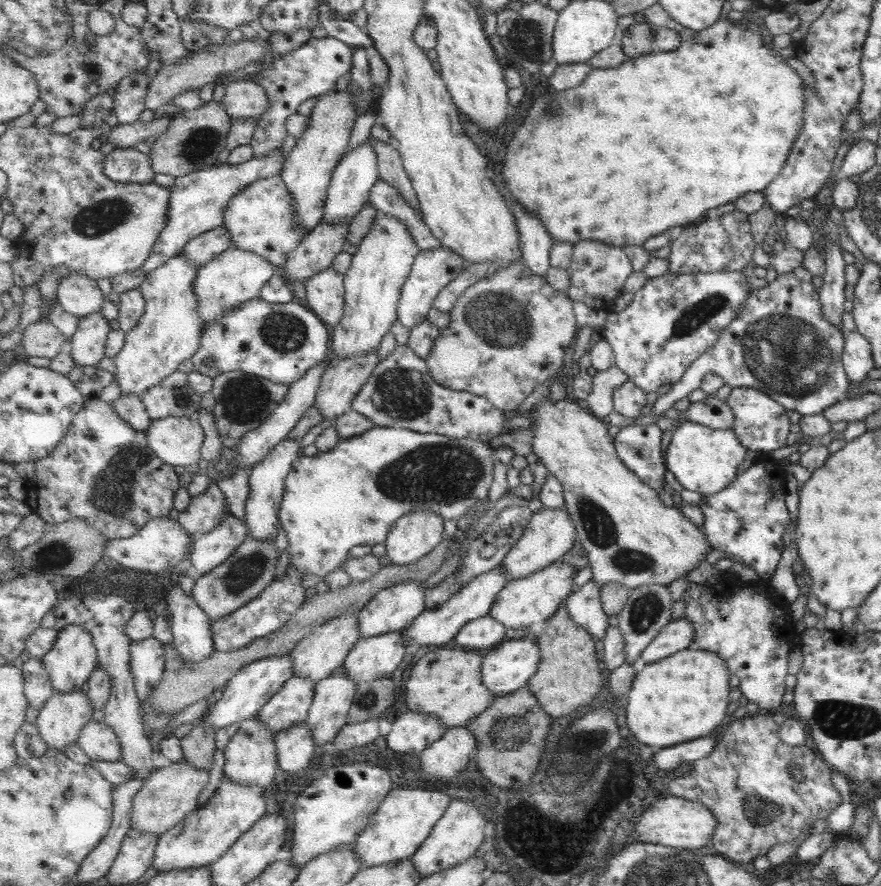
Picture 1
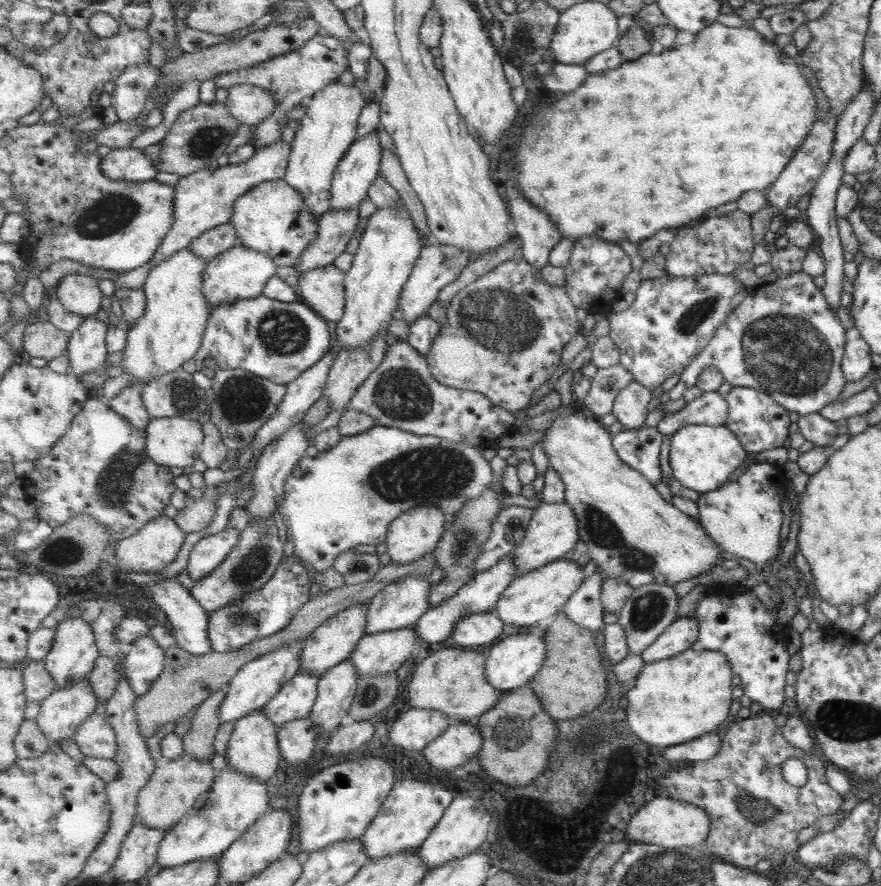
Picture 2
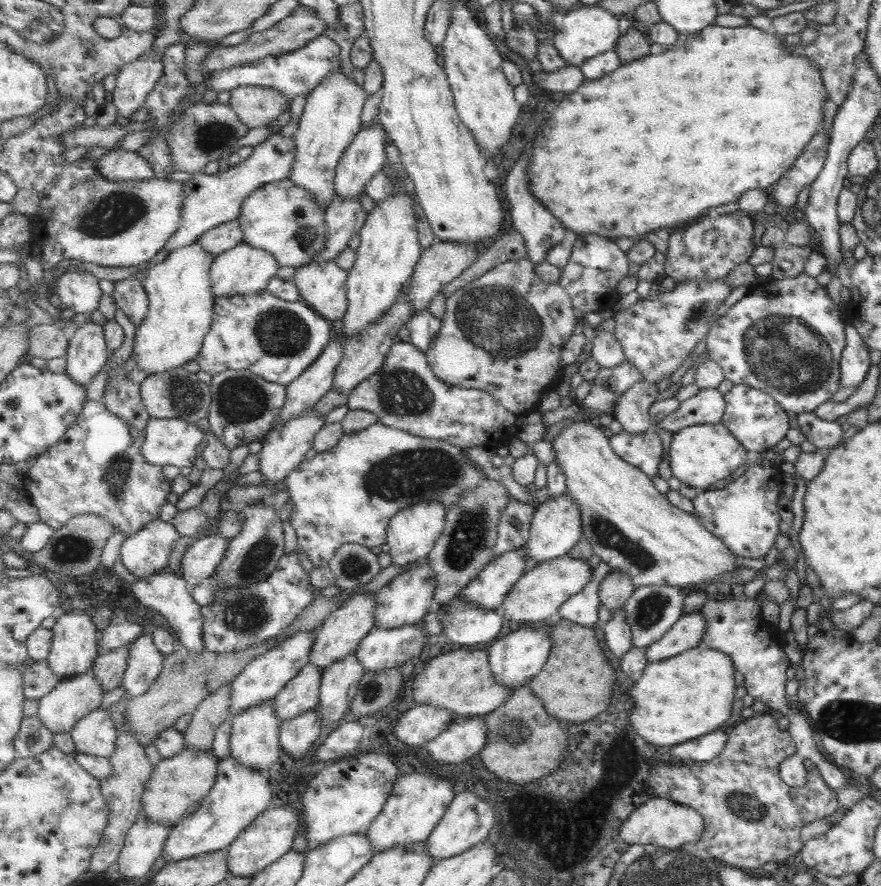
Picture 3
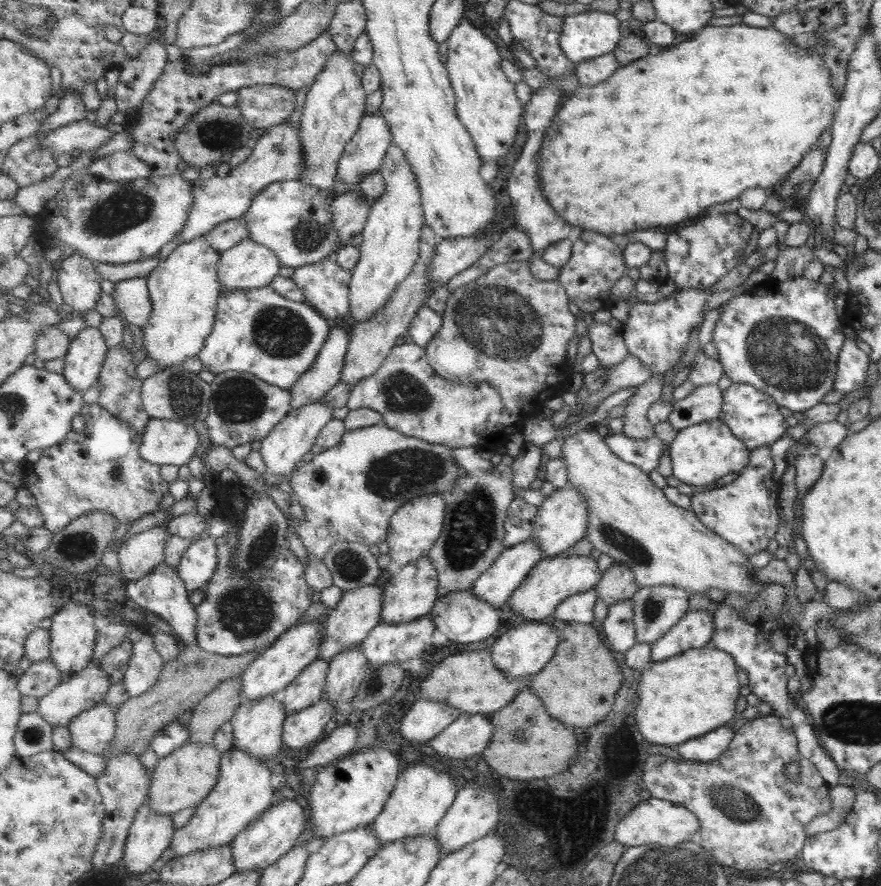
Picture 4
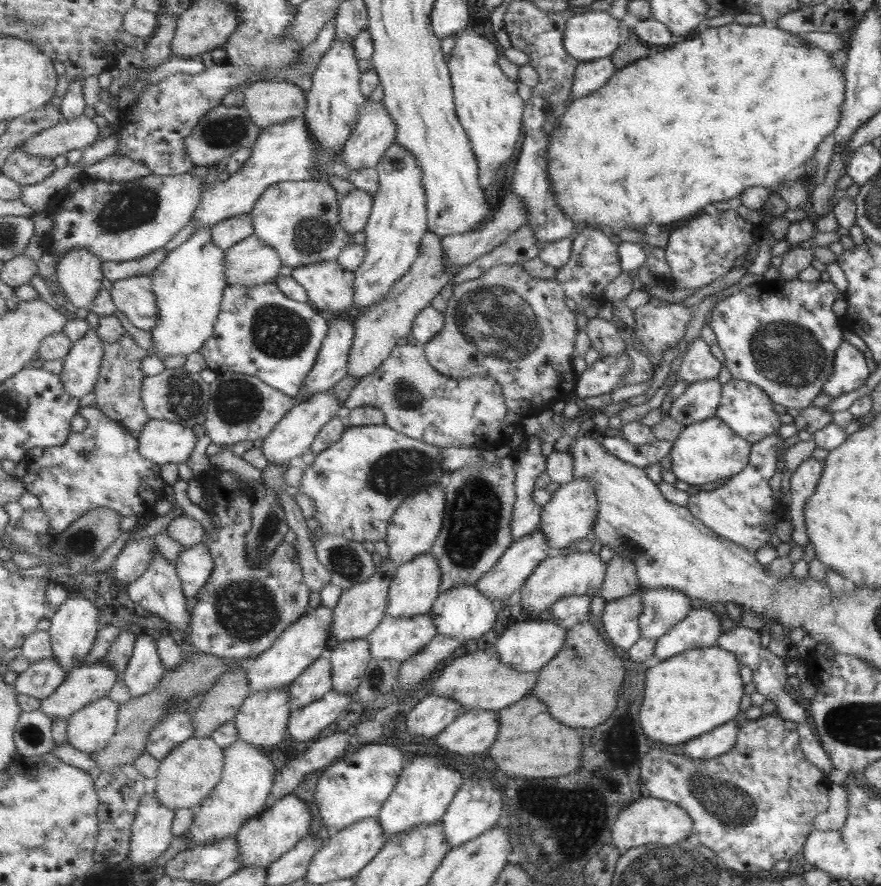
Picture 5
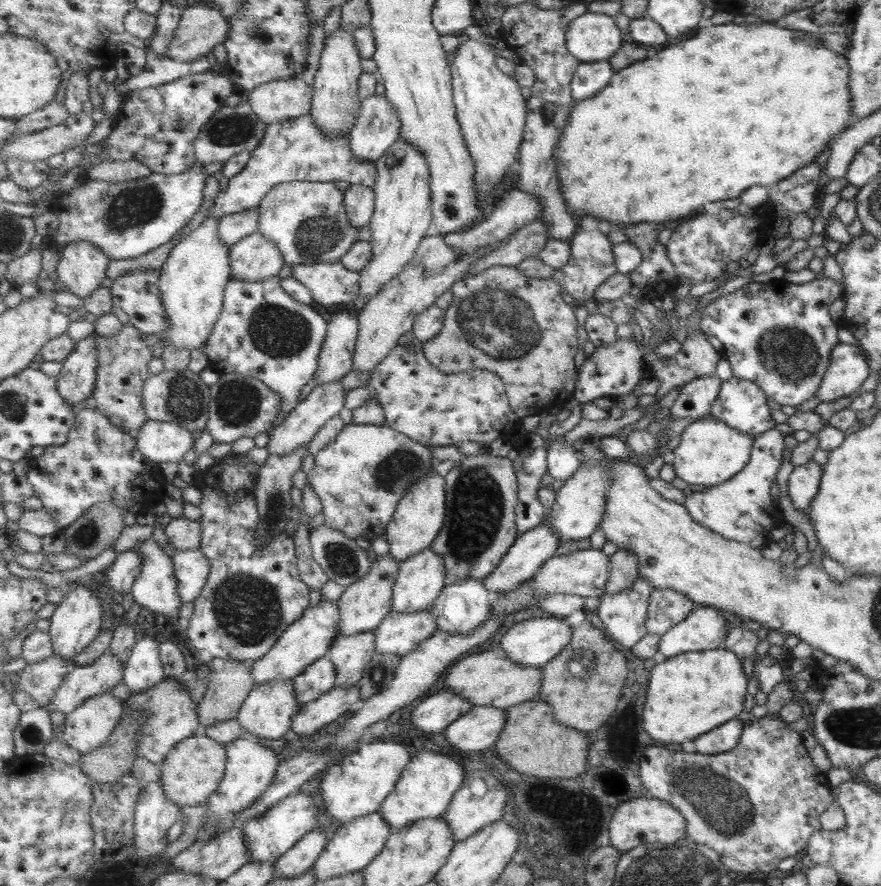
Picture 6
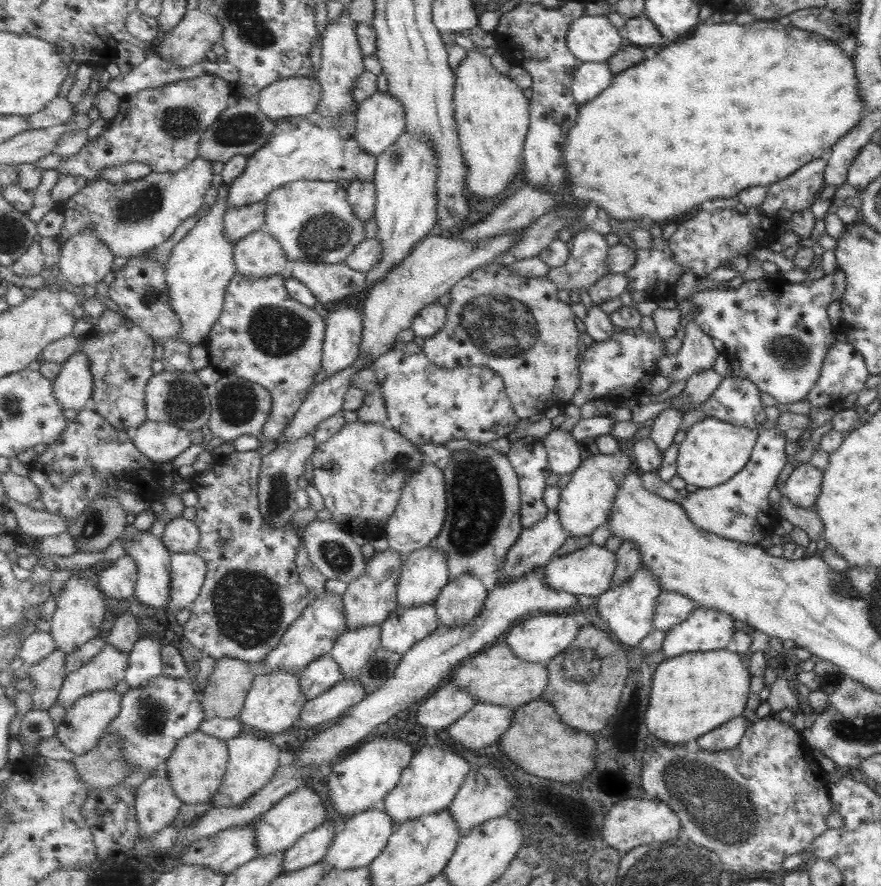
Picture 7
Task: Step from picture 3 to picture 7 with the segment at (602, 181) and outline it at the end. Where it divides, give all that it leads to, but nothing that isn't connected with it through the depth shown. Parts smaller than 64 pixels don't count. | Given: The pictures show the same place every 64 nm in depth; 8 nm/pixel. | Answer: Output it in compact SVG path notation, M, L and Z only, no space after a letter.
M756 19L742 25L735 22L702 22L685 40L671 42L651 60L645 60L642 64L637 64L615 75L613 84L607 90L581 105L576 125L570 130L568 145L564 150L572 190L571 198L581 208L591 200L595 200L599 206L603 206L601 209L605 210L605 213L609 212L608 215L622 221L631 219L638 223L644 221L639 218L647 216L646 221L661 221L665 224L679 214L689 212L690 208L701 204L703 200L733 198L745 188L765 187L788 177L800 166L825 157L829 148L839 140L839 137L845 135L859 122L863 110L853 60L839 50L831 40L825 39L816 32L801 30L776 19L772 21Z

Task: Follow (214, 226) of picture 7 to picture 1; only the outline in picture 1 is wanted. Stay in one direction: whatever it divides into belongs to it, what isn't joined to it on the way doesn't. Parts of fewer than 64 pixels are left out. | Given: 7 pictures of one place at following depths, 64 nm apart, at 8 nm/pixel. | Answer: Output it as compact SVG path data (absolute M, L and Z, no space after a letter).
M185 255L174 256L169 262L151 271L138 289L144 294L146 311L139 324L126 334L123 350L114 358L116 360L116 379L121 385L122 396L141 396L151 387L163 382L178 370L180 364L192 359L200 349L204 324L198 311L199 299L195 292L198 266L194 265Z

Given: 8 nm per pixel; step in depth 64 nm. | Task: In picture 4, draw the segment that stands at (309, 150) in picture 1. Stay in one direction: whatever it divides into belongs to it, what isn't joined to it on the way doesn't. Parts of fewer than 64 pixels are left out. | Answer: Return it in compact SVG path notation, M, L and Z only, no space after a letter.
M335 52L322 73L315 77L315 82L306 94L300 121L300 137L304 144L306 160L302 177L299 180L325 191L334 197L335 178L338 178L338 164L348 142L359 130L362 118L366 114L368 92L362 79L353 70L353 61L343 52Z

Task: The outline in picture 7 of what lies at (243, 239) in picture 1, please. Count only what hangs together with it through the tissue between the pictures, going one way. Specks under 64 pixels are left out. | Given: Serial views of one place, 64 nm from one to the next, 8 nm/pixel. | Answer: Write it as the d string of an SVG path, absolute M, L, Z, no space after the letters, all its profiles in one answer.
M298 180L295 183L284 184L277 188L267 200L265 231L273 235L285 249L286 255L292 262L306 263L343 263L355 248L366 239L365 224L355 214L351 203L347 200L347 189L337 182L324 180Z

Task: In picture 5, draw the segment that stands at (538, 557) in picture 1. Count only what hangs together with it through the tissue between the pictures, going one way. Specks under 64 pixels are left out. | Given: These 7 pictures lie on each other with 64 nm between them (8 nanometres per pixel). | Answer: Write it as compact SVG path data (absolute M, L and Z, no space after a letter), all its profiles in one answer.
M574 478L552 493L550 501L542 507L542 519L538 531L547 536L547 544L553 552L559 553L579 540L593 537L593 527L595 527L598 510L599 499L596 484L589 479Z

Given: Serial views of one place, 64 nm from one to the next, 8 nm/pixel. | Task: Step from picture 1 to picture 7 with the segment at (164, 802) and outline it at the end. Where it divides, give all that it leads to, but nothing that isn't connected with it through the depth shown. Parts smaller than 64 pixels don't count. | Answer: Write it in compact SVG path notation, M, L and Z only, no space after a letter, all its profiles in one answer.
M199 730L181 739L164 765L176 795L185 804L199 804L209 803L217 795L224 783L229 759L228 744L224 740Z

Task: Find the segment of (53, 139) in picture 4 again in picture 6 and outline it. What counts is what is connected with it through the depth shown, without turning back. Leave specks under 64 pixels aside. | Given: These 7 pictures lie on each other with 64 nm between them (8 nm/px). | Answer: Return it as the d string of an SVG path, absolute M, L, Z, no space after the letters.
M85 113L69 115L69 118L61 124L14 138L8 145L4 146L2 154L4 154L5 161L10 158L13 160L20 158L29 161L45 161L49 156L63 154L69 148L75 148L75 146L82 148L88 144L87 135L93 132L95 124L95 120L91 118L91 115Z

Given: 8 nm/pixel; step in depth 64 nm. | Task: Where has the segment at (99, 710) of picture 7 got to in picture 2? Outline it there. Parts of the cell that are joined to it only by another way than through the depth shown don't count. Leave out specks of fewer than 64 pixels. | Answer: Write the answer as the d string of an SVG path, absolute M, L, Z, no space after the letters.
M93 713L89 716L72 739L86 756L113 759L118 751L116 732L104 719L104 714Z

